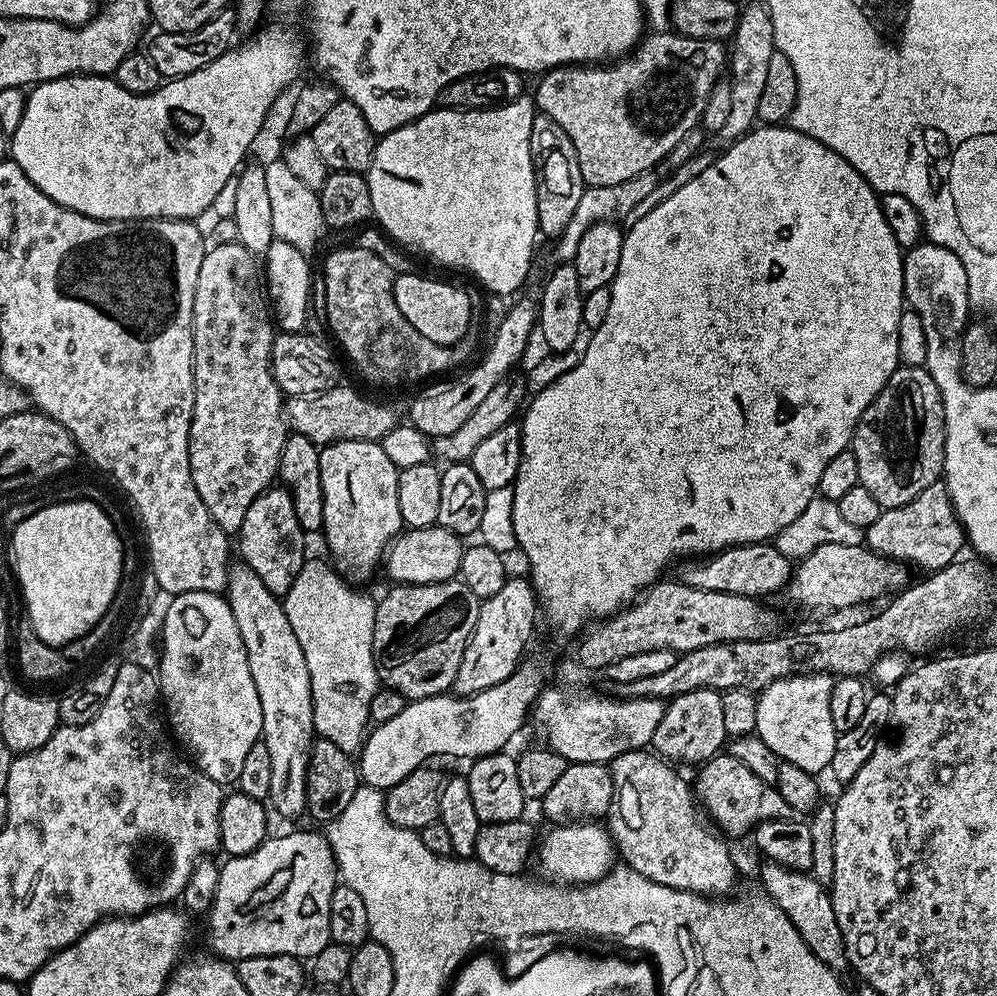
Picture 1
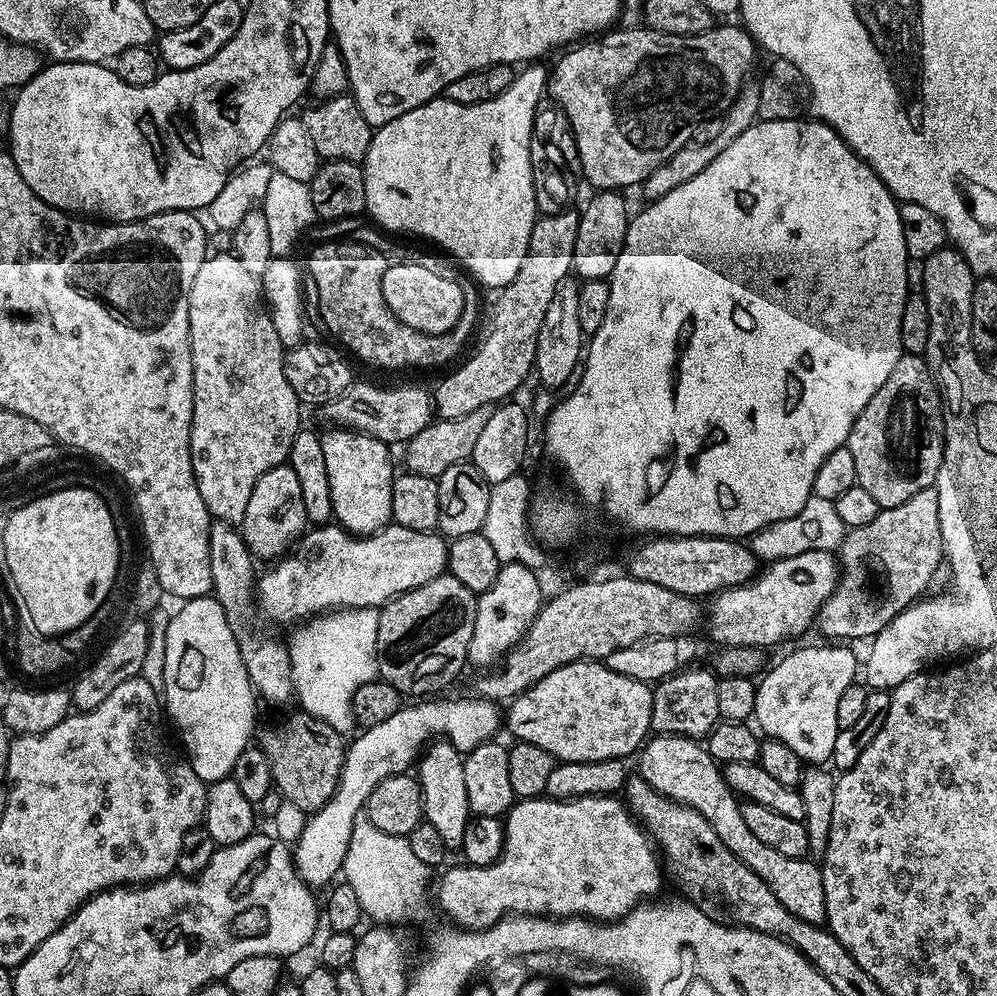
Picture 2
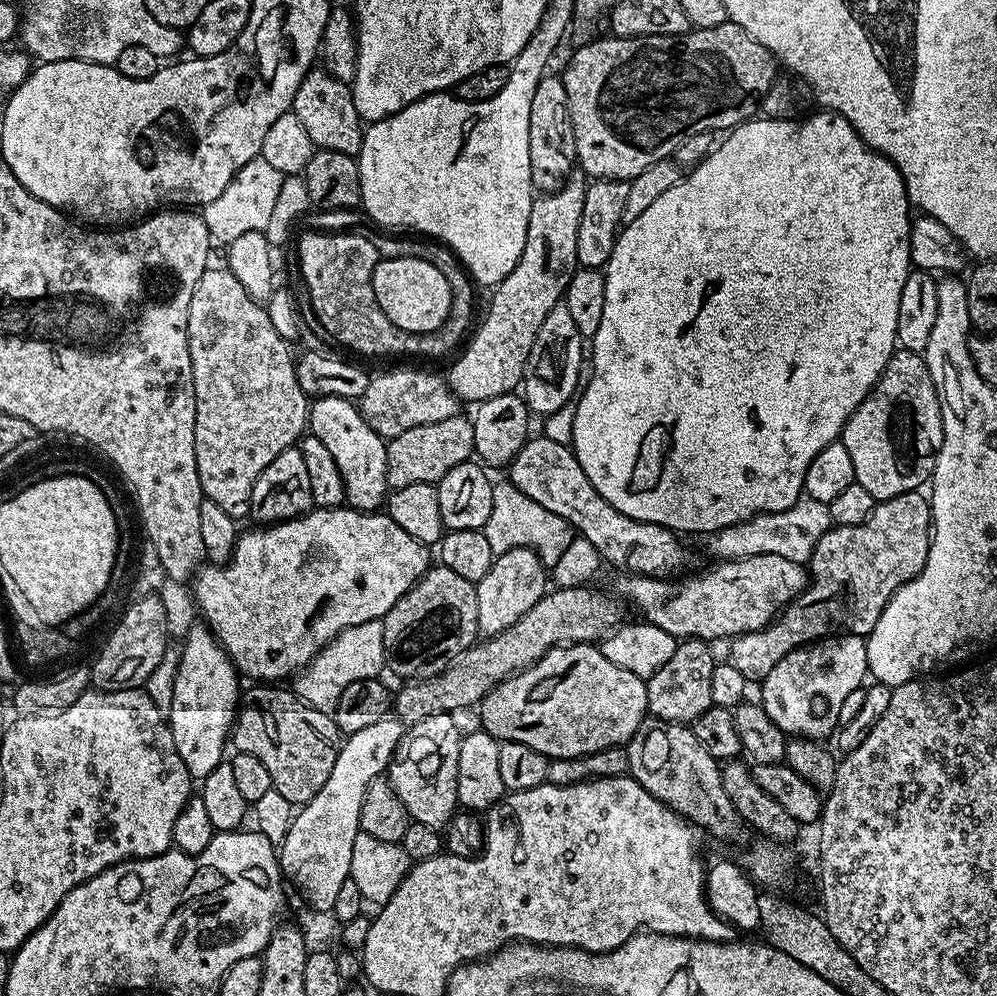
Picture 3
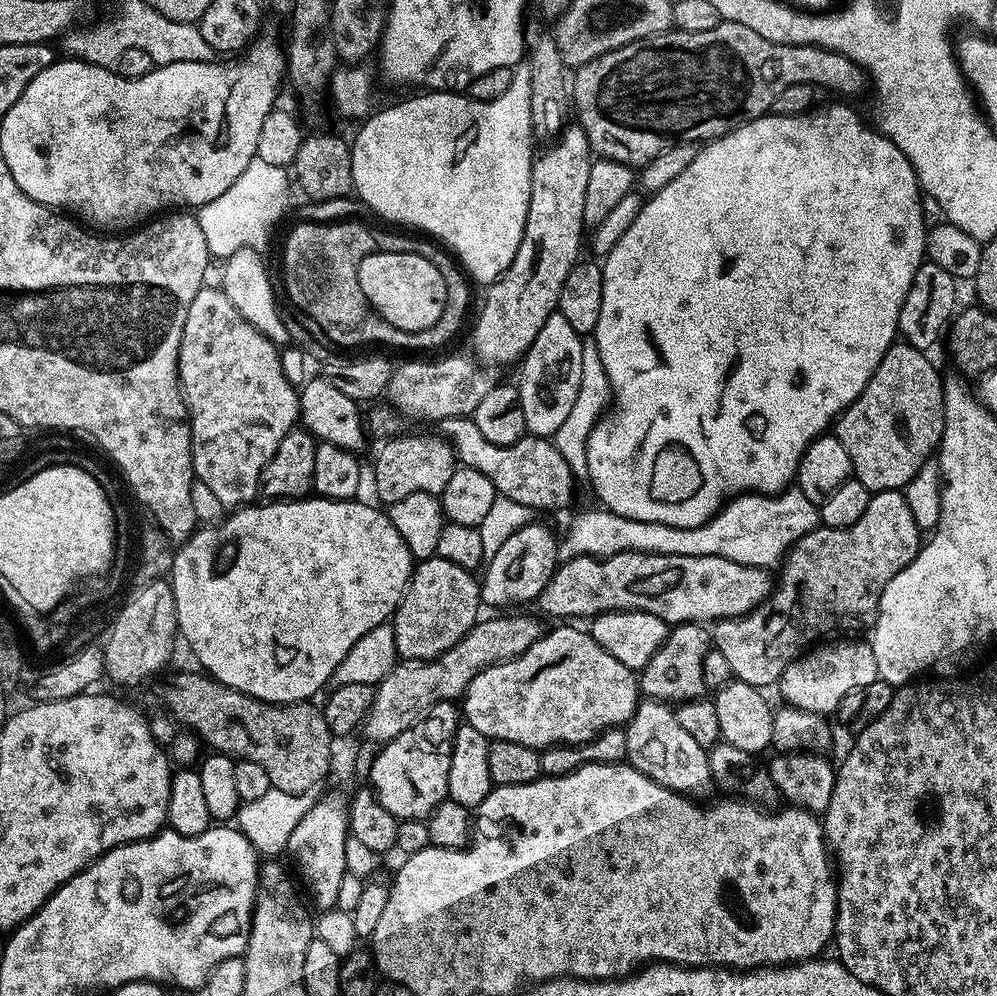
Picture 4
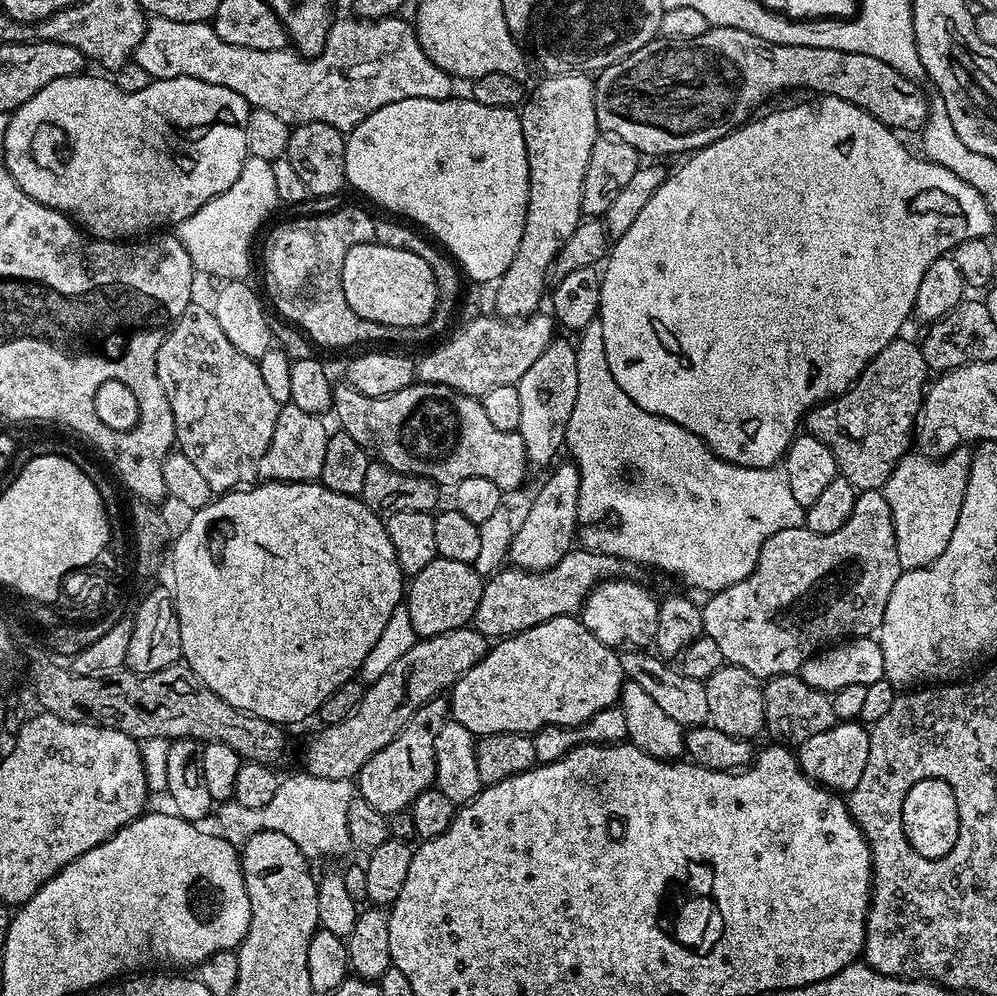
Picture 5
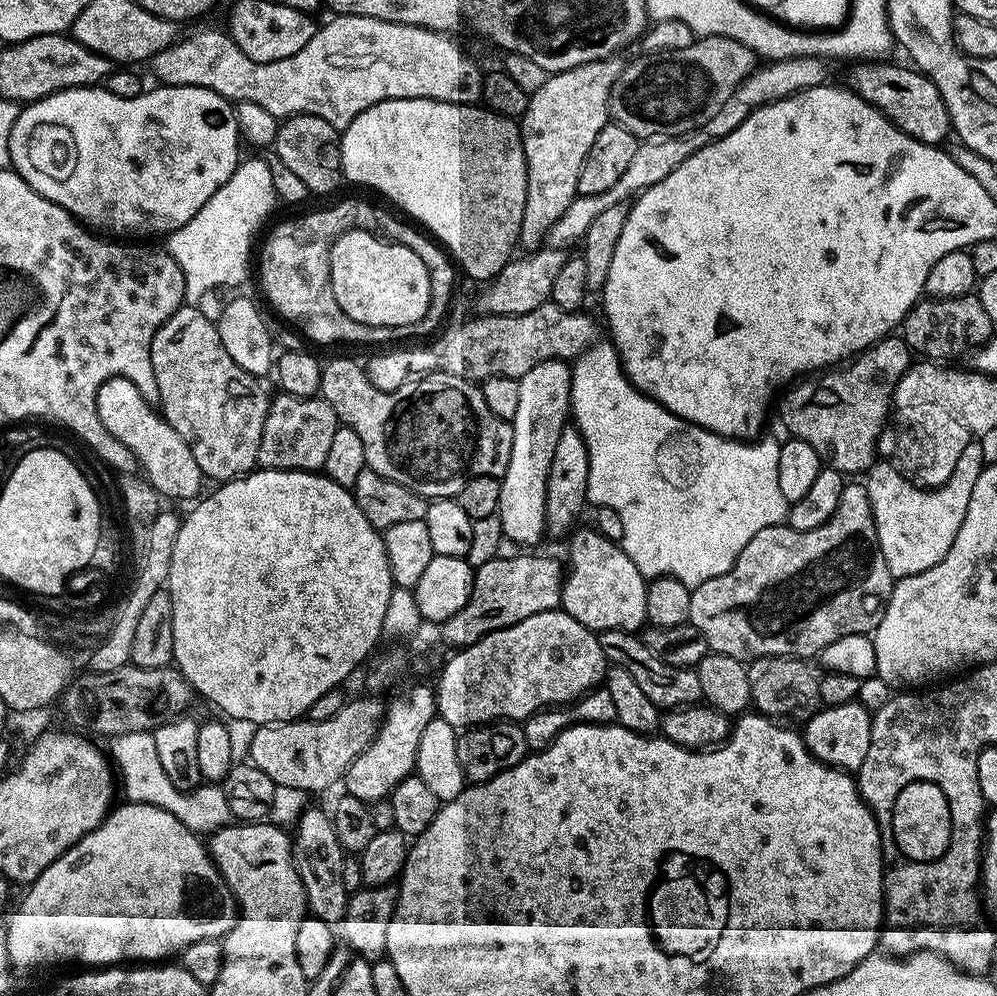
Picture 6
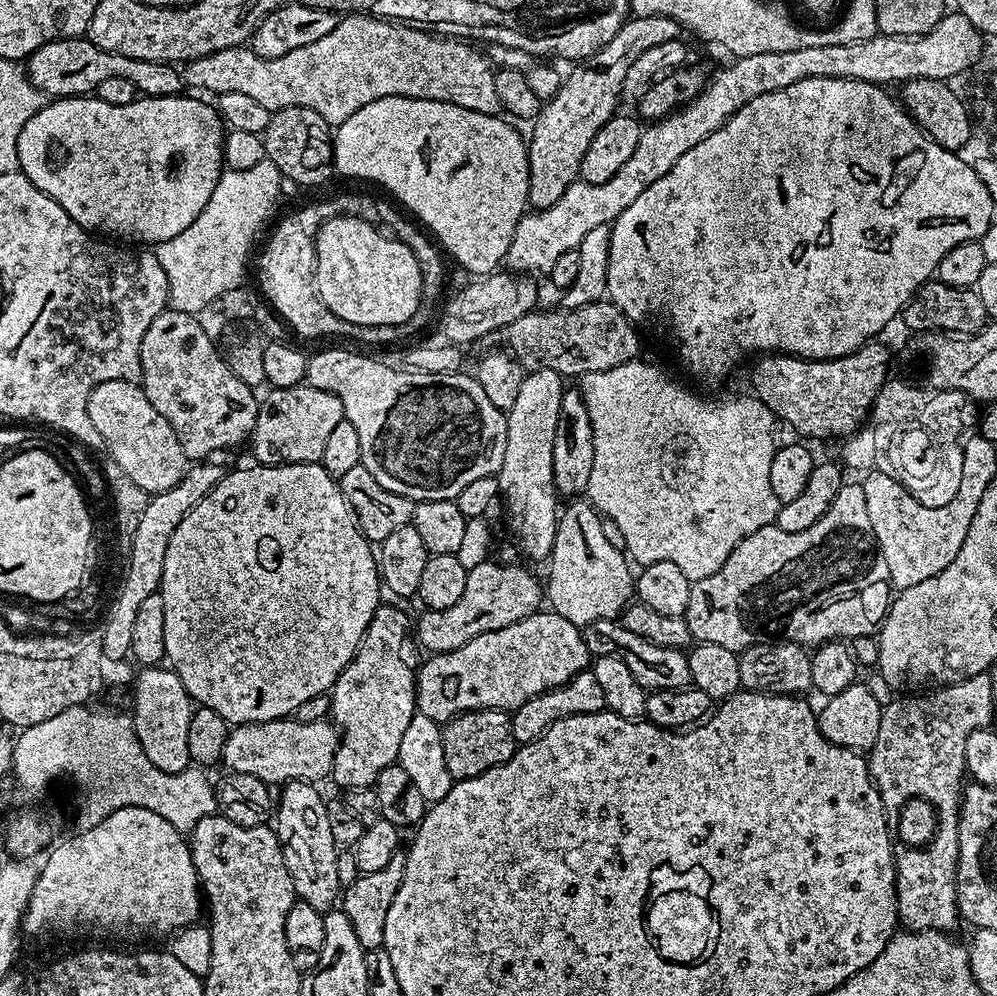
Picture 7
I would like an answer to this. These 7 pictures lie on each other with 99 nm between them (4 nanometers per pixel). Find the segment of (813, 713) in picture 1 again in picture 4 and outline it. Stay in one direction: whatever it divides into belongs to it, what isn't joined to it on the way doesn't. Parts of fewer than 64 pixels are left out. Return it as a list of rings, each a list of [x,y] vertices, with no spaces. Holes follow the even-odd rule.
[[[836,638],[805,651],[782,670],[778,689],[784,695],[785,705],[821,714],[835,713],[838,702],[850,694],[850,690],[863,688],[878,679],[874,650],[864,638]]]

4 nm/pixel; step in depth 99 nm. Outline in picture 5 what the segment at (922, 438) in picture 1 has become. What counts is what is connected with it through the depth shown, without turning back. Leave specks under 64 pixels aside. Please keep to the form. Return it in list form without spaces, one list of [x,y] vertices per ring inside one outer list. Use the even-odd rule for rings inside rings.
[[[897,338],[891,340],[865,368],[851,388],[839,396],[825,400],[823,404],[812,409],[806,416],[807,435],[821,440],[834,456],[836,471],[845,476],[858,490],[880,490],[890,478],[904,456],[909,455],[912,444],[912,428],[917,427],[921,415],[926,385],[930,380],[930,370],[920,353],[919,343]]]

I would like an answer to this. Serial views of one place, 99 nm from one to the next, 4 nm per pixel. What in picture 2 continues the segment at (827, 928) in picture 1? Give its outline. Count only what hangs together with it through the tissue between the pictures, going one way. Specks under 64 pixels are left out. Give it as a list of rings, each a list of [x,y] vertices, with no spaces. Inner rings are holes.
[[[686,736],[651,737],[641,749],[639,775],[647,784],[680,804],[686,804],[698,810],[711,826],[718,838],[748,869],[754,870],[777,895],[782,906],[790,910],[800,920],[811,924],[823,925],[826,921],[825,887],[819,865],[808,858],[788,858],[778,850],[771,849],[759,841],[743,821],[742,812],[736,794],[729,786],[719,763],[709,755],[699,742]]]

